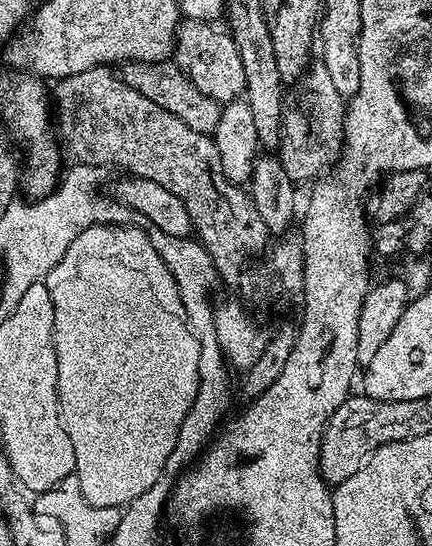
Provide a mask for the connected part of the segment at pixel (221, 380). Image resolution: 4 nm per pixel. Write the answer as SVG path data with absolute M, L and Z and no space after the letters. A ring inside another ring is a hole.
M150 228L148 234L155 251L159 251L163 263L167 263L167 267L179 287L179 295L185 308L185 320L193 328L195 336L201 333L197 341L205 349L205 357L199 355L199 373L205 373L205 379L199 379L199 391L197 392L201 401L195 401L197 409L191 407L192 413L201 413L201 417L197 417L197 421L193 421L193 417L188 417L189 421L183 419L181 424L185 429L193 429L193 454L196 458L200 458L203 450L213 440L222 424L221 412L228 407L229 396L235 393L234 382L233 385L229 382L231 366L221 356L221 348L214 335L215 301L212 301L212 297L213 288L217 285L217 277L219 278L219 270L217 264L211 259L211 255L201 246L200 241L189 237L167 235L167 231L159 231L154 228Z

